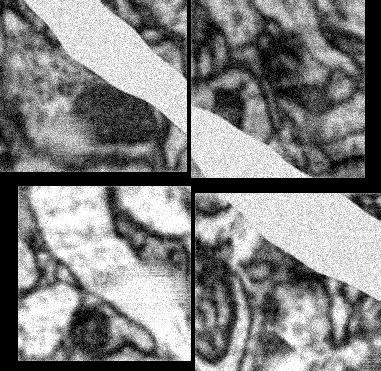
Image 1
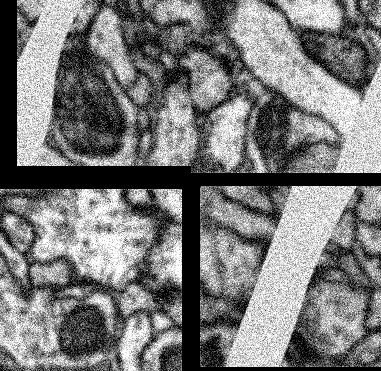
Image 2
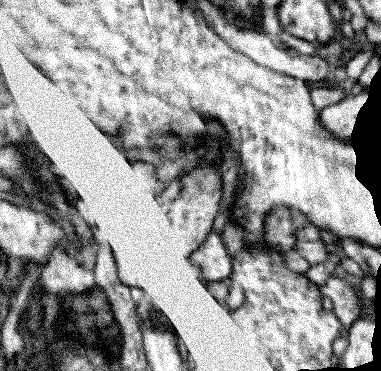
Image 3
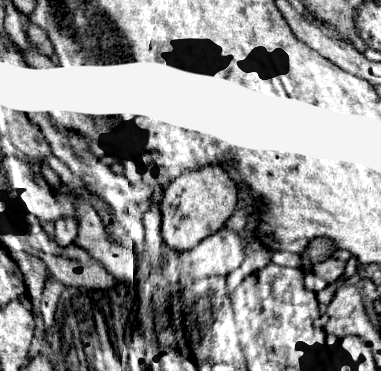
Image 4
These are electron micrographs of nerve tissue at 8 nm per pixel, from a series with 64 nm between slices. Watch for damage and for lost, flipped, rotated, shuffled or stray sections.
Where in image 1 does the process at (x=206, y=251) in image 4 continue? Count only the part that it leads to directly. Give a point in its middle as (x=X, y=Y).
(x=238, y=230)

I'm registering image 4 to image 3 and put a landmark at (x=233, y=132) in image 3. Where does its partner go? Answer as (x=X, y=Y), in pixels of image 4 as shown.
(x=251, y=158)

